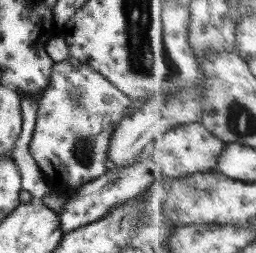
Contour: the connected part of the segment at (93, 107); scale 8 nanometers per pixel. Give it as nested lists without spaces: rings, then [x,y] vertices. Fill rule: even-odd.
[[[70,56],[55,63],[50,81],[39,101],[35,129],[30,140],[30,155],[33,155],[46,176],[46,183],[52,189],[71,195],[85,183],[104,175],[109,166],[107,153],[111,136],[132,103],[126,94],[88,64]],[[70,95],[76,95],[78,100],[72,100]]]

